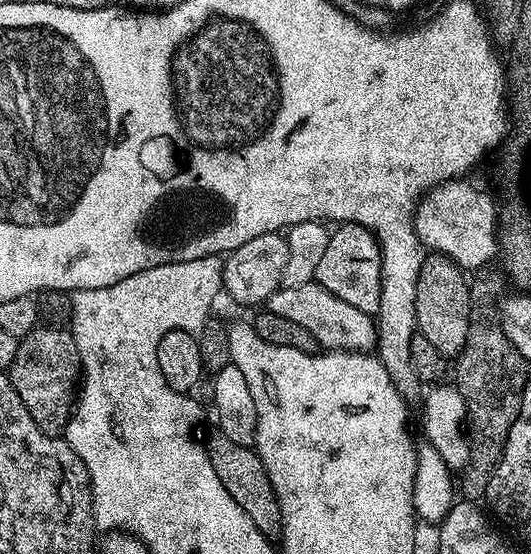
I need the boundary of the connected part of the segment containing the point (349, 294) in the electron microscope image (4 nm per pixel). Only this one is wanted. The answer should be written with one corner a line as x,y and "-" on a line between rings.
339,224
330,234
313,280
332,291
332,295
344,299
344,303
352,303
352,307
360,307
365,313
377,314
382,294
382,252
374,234
362,225

